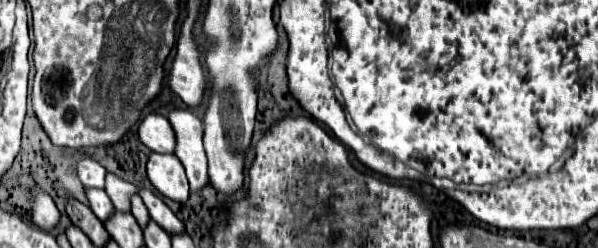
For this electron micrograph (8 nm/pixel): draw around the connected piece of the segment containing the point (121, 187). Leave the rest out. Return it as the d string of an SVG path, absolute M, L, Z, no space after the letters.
M109 172L105 178L105 192L117 210L129 212L129 198L135 194L135 186L131 182L125 182Z

